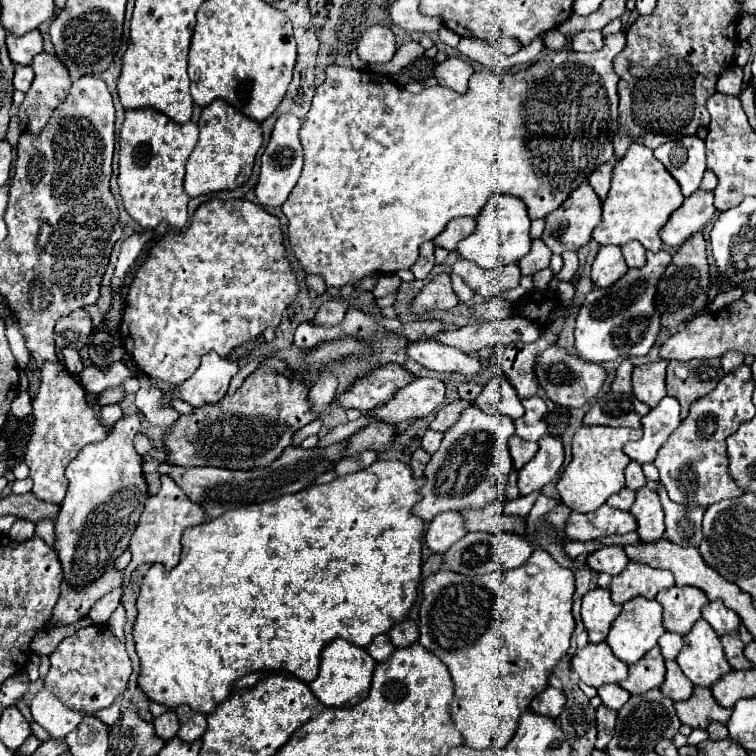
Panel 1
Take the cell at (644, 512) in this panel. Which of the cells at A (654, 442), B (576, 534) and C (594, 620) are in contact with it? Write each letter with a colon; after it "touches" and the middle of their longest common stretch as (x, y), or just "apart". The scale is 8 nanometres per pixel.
A: apart
B: touches (634, 518)
C: apart

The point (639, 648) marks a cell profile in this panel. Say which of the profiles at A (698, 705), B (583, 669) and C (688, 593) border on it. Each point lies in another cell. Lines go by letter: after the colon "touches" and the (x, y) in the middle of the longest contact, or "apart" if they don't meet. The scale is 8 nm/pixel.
A: apart
B: touches (614, 654)
C: touches (661, 614)

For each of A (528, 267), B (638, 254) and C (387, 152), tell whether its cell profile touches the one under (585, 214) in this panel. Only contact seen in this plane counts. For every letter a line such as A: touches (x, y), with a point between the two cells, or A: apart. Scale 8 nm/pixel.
A: touches (546, 246)
B: apart
C: touches (565, 198)

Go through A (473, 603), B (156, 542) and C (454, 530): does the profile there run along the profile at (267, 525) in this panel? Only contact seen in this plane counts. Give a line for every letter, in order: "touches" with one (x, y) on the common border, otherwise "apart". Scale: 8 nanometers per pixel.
A: touches (418, 591)
B: touches (181, 547)
C: touches (424, 531)

